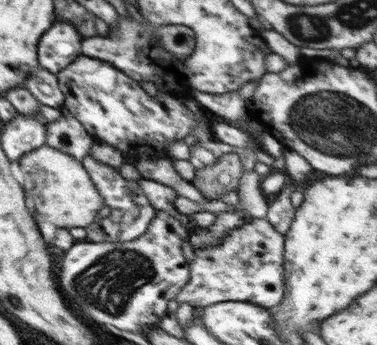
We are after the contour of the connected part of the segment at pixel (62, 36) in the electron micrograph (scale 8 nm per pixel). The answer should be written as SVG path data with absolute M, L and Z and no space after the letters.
M54 24L38 44L38 60L40 66L52 74L58 74L66 68L76 56L82 54L80 50L80 34L70 24Z

